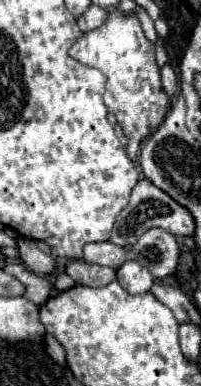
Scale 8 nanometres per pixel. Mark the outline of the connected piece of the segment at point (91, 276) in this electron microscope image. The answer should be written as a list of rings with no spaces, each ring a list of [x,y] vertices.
[[[71,259],[65,265],[65,271],[79,285],[107,285],[107,281],[113,281],[115,279],[115,271],[111,267],[85,263],[83,259]]]

